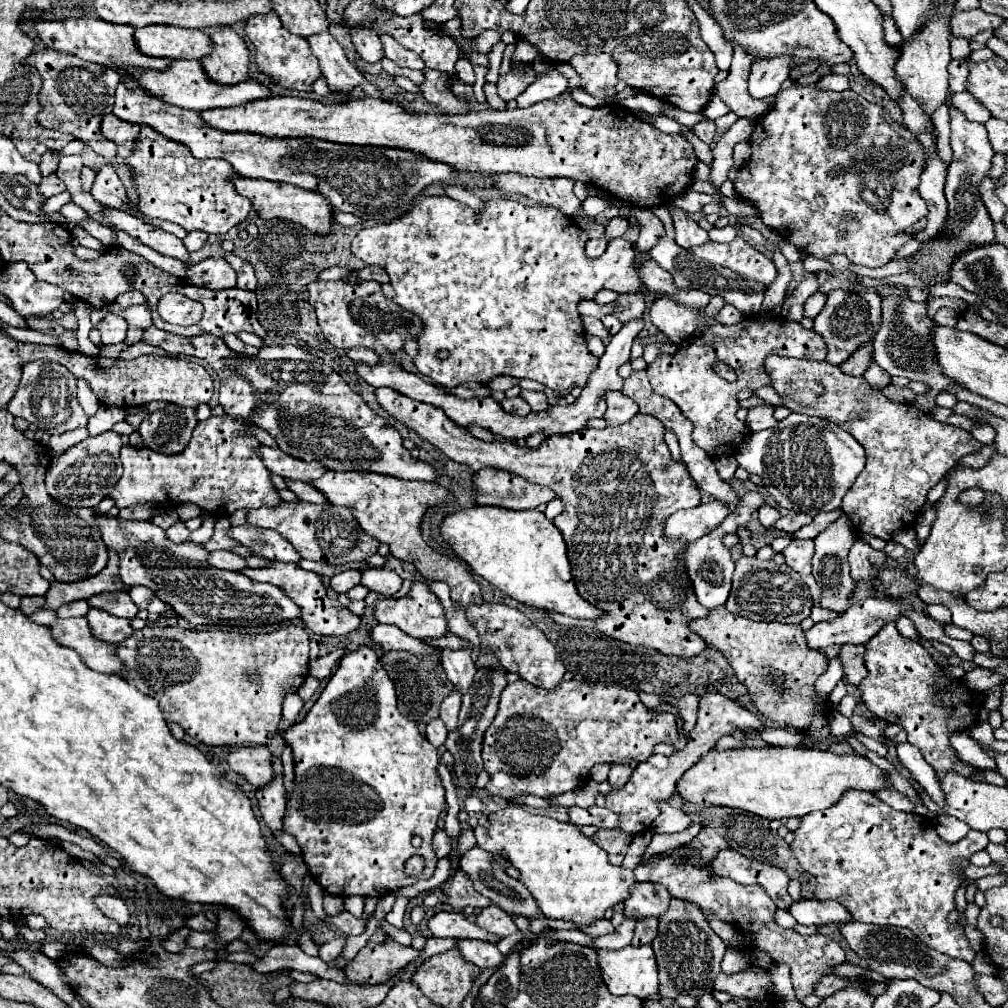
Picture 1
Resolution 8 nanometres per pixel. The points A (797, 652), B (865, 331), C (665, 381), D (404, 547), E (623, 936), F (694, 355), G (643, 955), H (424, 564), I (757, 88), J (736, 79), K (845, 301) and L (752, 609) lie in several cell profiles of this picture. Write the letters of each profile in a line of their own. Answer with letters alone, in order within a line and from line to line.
A
B K
C F
D H
E
G
I
J
L

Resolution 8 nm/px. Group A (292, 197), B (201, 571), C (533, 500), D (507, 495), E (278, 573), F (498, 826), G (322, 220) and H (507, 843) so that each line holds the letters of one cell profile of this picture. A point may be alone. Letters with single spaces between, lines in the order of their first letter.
A G
B
C D
E
F H

